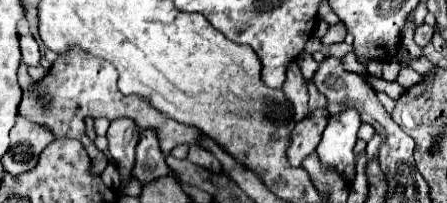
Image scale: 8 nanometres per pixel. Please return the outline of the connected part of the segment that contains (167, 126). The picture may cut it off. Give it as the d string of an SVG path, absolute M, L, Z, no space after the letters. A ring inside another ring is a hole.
M79 48L69 50L69 54L59 56L55 60L55 64L51 66L49 74L37 82L29 92L23 92L23 100L19 104L19 112L29 118L31 122L49 126L55 134L55 138L75 138L79 140L87 154L91 154L91 162L93 162L93 170L95 174L101 174L109 160L103 152L99 152L93 144L93 140L87 138L85 134L85 122L83 118L91 116L105 116L110 121L115 118L133 118L139 126L139 130L145 128L155 128L159 134L159 144L163 154L169 154L173 146L177 144L193 144L199 142L199 130L193 126L185 126L181 122L175 122L173 118L167 118L165 114L159 114L159 110L155 110L147 100L143 98L135 98L135 96L123 96L117 88L117 72L115 68L99 58L93 58L85 52L81 52Z

